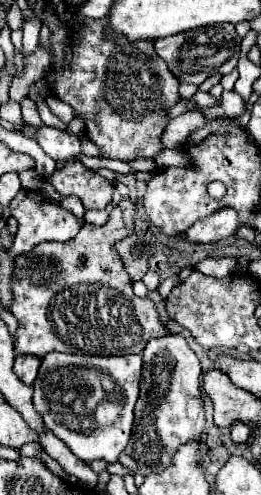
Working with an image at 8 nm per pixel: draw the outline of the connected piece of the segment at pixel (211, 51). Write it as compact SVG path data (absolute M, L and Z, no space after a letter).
M221 23L213 27L199 27L197 31L187 31L185 35L157 39L155 51L161 59L167 61L169 69L179 81L201 85L213 73L227 75L237 67L239 53L241 53L241 37L235 33L233 25Z

